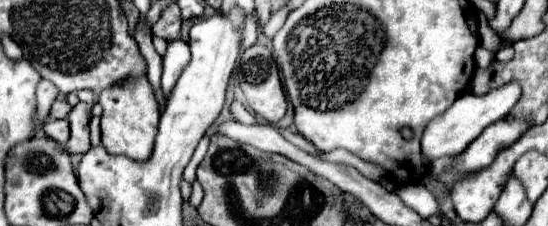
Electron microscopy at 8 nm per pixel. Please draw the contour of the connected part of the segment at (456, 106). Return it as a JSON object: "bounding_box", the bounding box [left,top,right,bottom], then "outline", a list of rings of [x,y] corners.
{"bounding_box":[422,81,520,161],"outline":[[[510,81],[498,89],[492,89],[480,97],[458,97],[442,115],[438,115],[432,123],[428,123],[424,135],[422,135],[422,153],[428,161],[434,161],[444,155],[458,155],[462,153],[490,123],[504,119],[512,107],[520,99],[520,85]]]}

